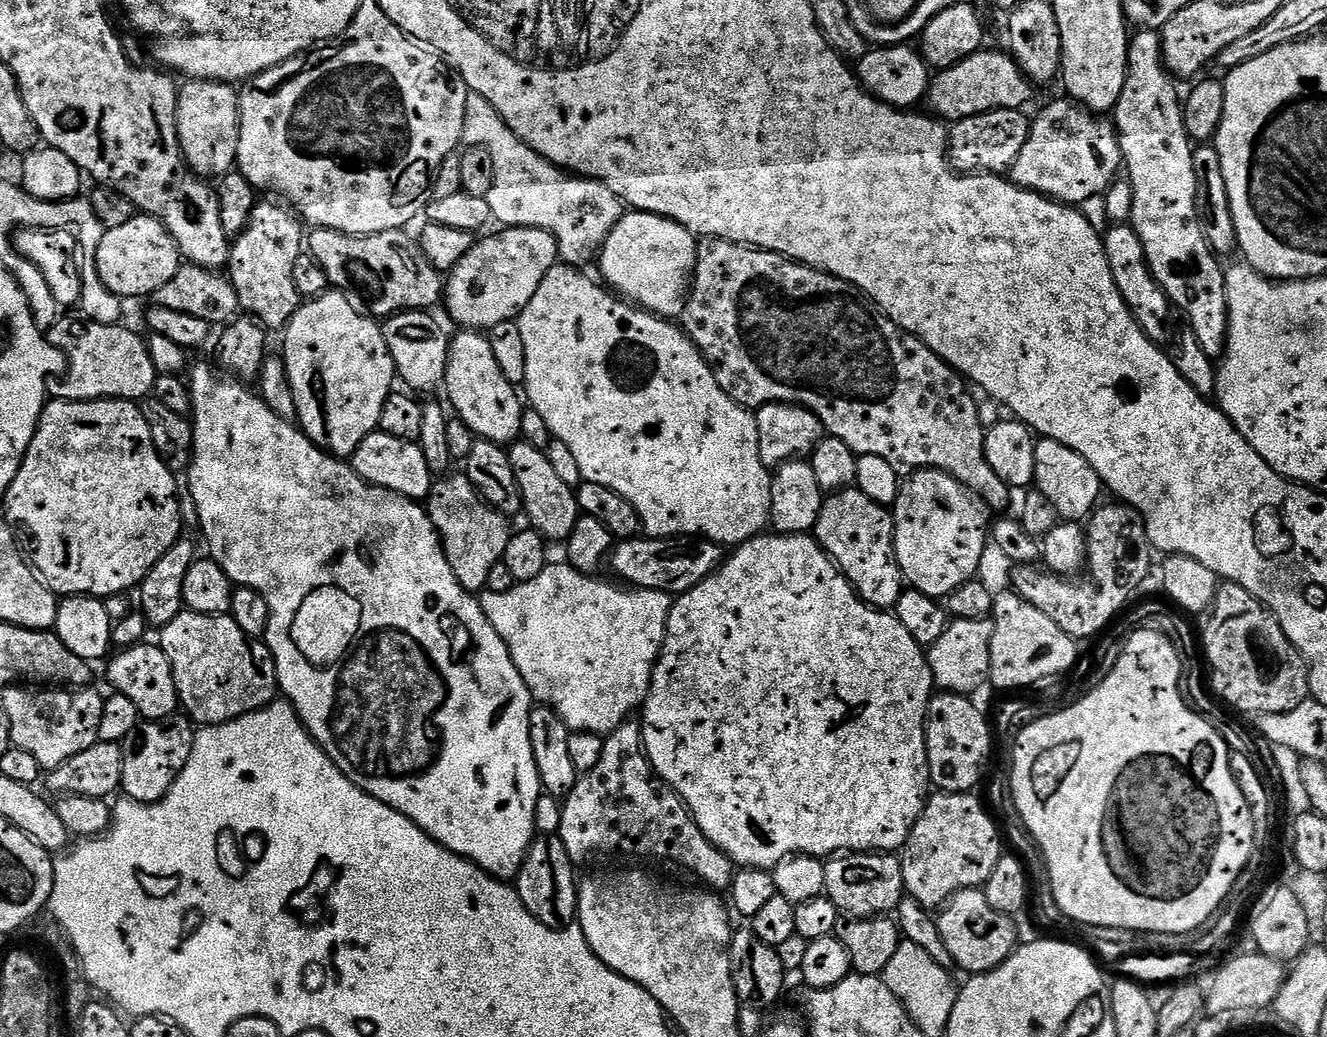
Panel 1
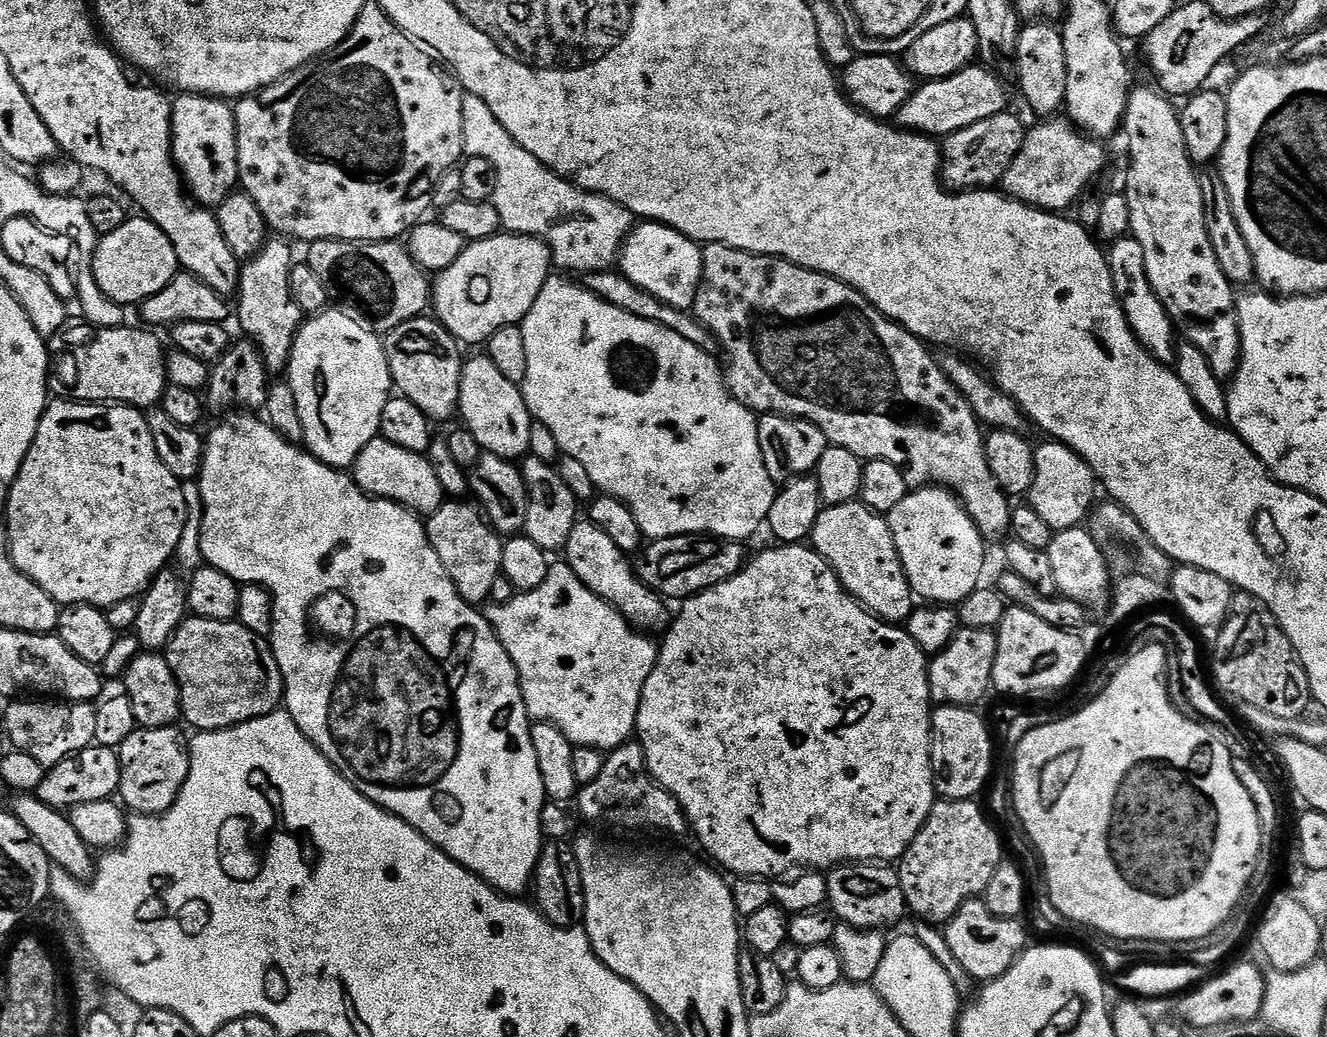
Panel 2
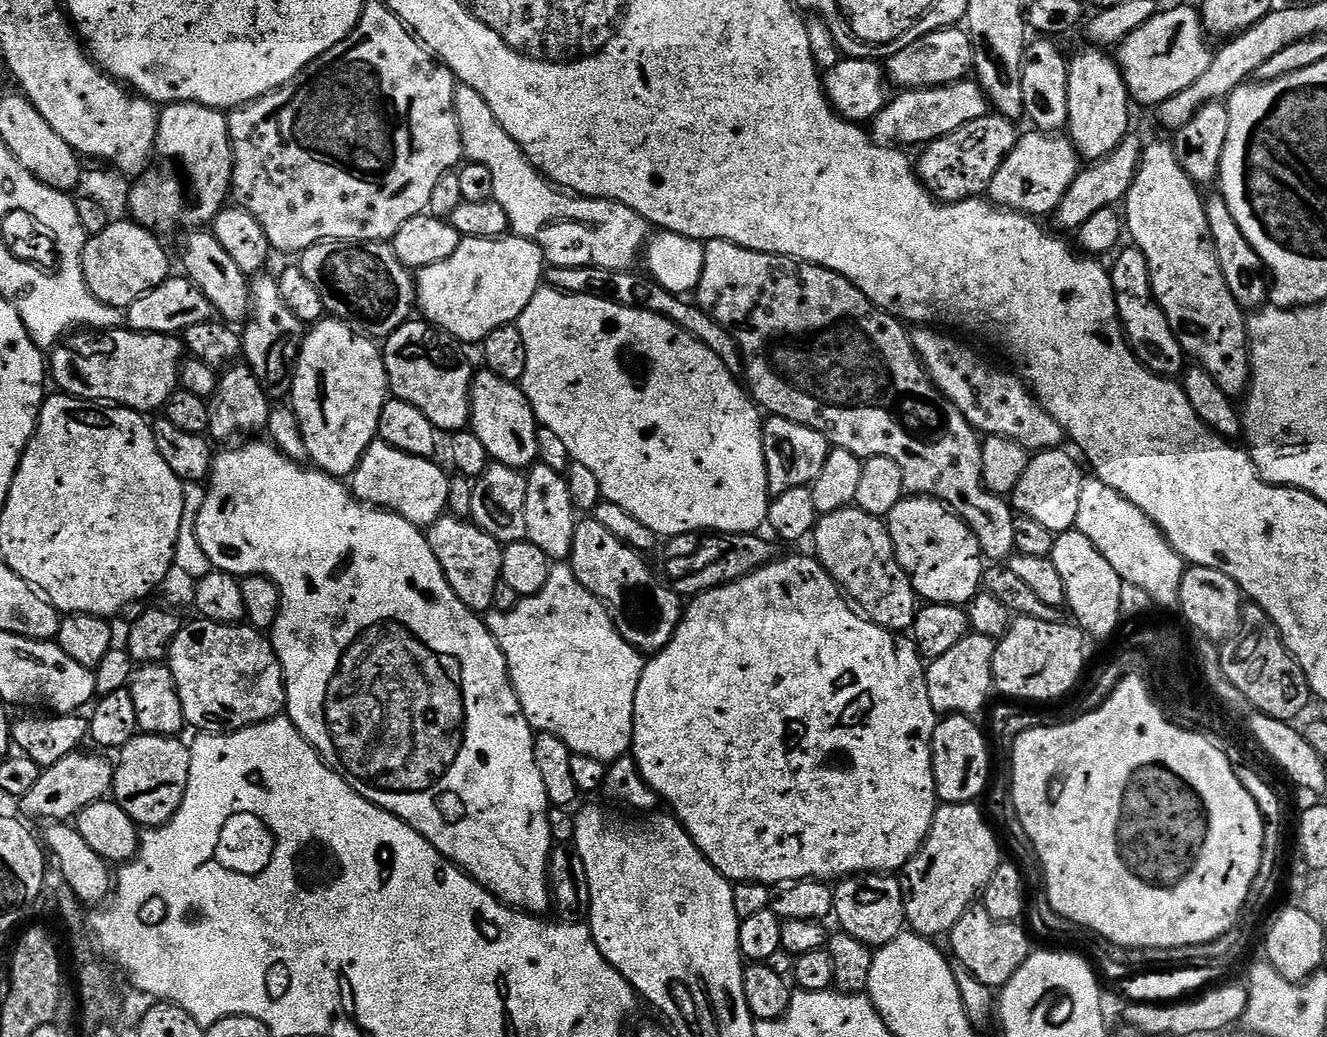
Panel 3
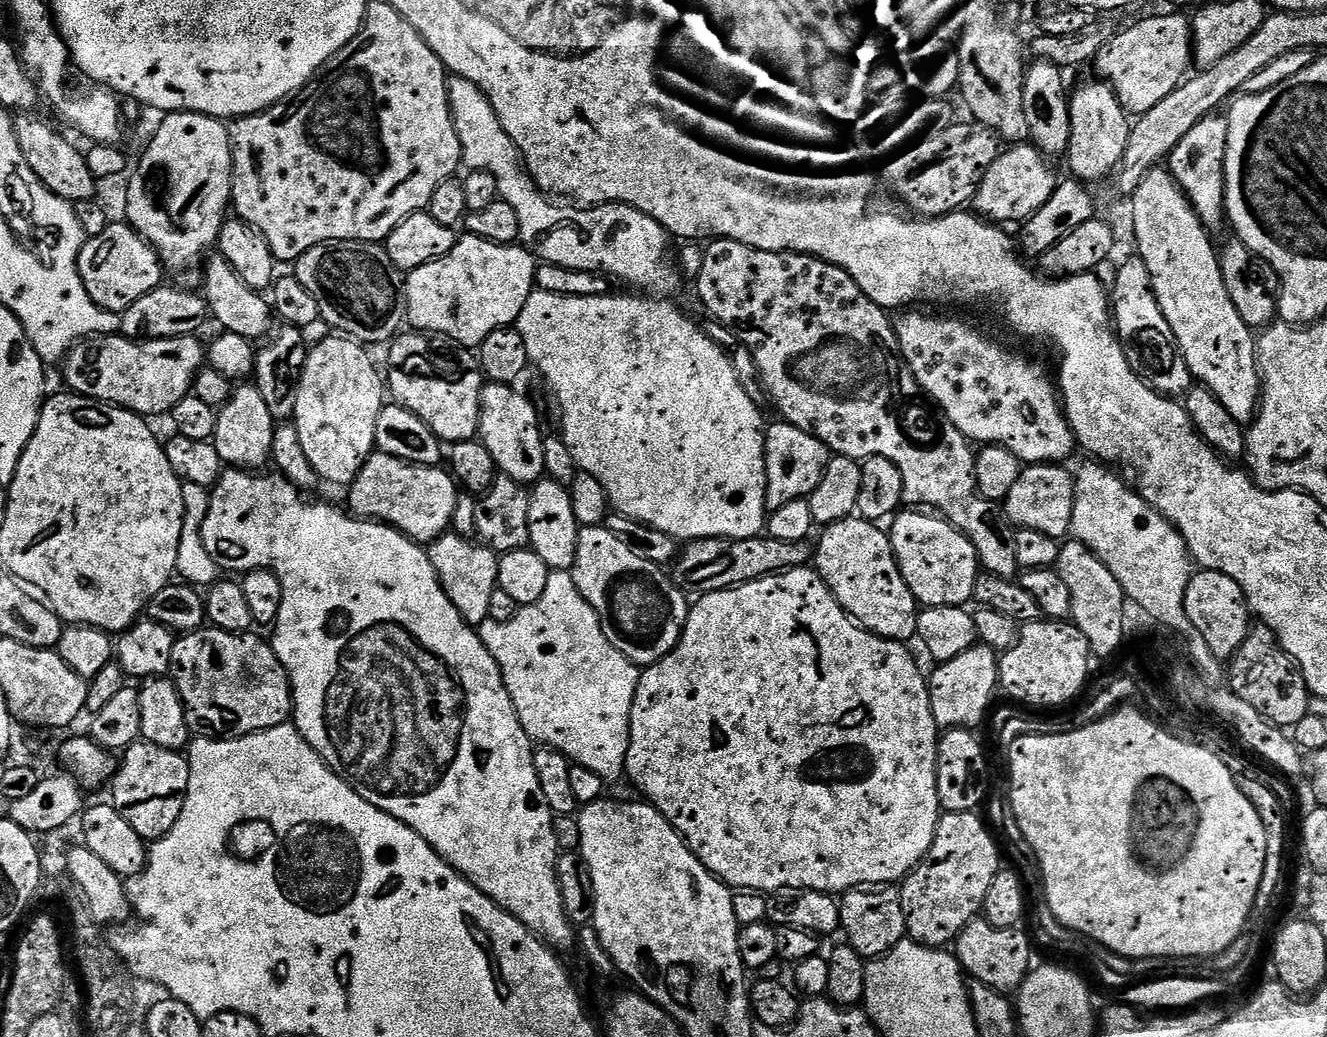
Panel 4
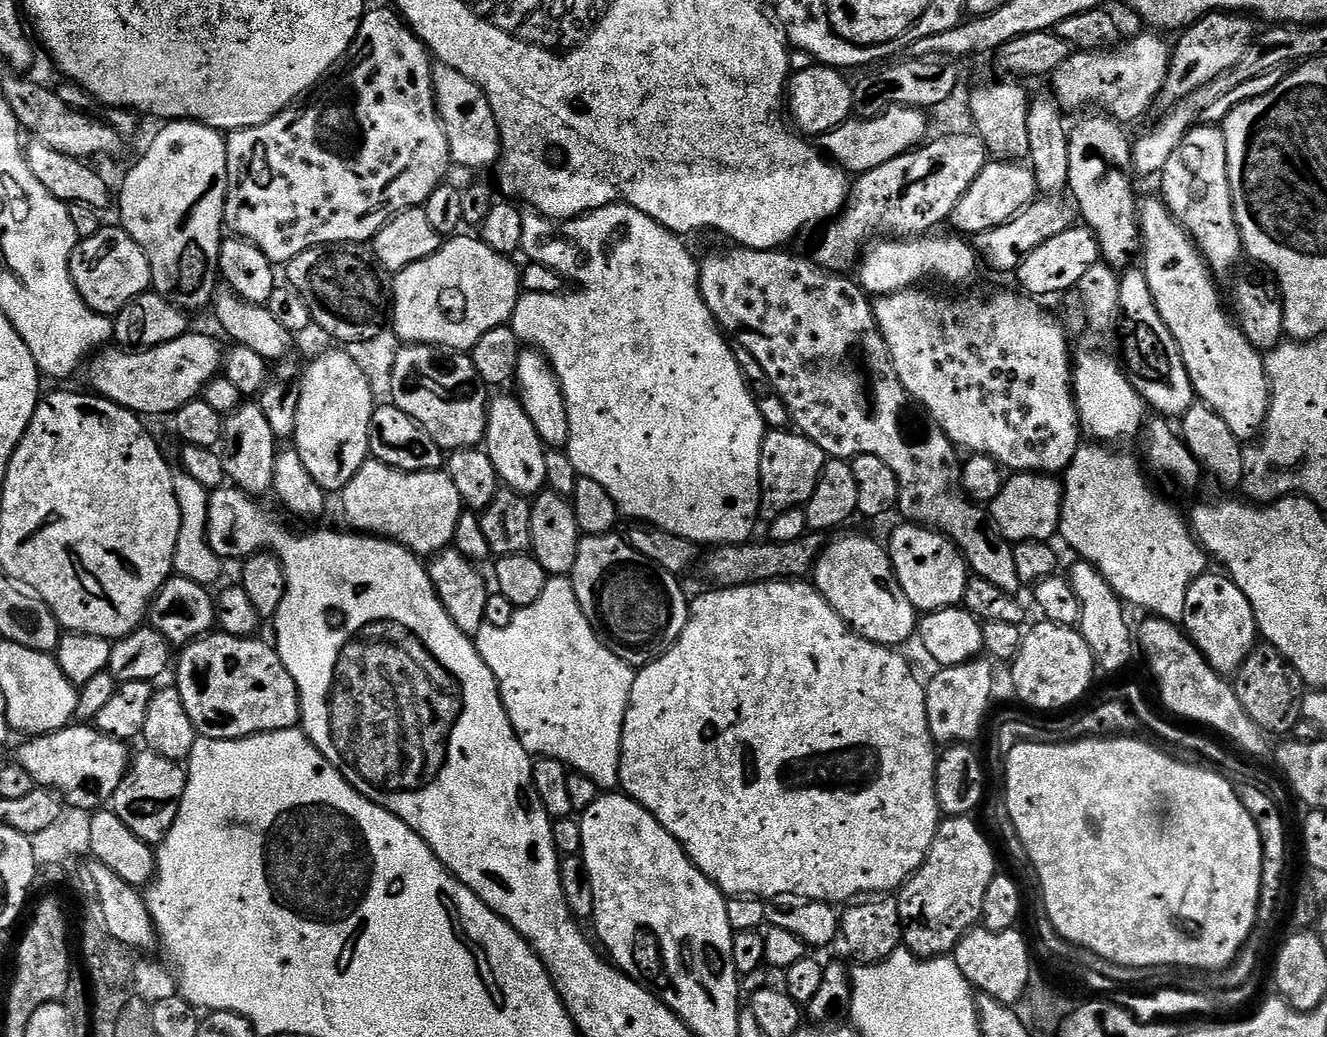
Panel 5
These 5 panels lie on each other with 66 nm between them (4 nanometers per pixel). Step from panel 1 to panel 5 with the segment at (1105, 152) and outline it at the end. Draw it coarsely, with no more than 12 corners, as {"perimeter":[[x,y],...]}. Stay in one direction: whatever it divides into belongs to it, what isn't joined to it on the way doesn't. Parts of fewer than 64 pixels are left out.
{"perimeter":[[989,162],[954,206],[951,227],[975,234],[1037,199],[1027,163]]}

